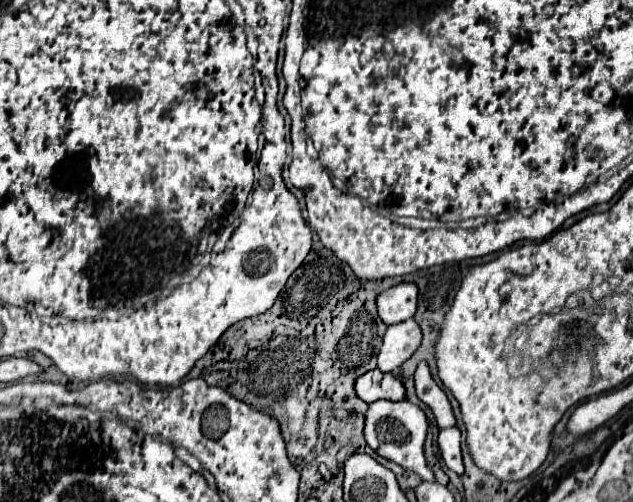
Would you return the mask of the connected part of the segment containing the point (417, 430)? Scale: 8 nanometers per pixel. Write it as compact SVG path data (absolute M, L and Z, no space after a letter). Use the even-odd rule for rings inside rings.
M402 399L402 401L374 401L366 409L366 417L364 417L366 443L380 457L386 457L386 459L394 461L396 465L400 465L408 471L414 471L424 481L434 481L434 475L432 475L430 467L426 465L424 451L422 451L422 445L426 441L426 431L428 431L428 421L426 421L424 411L406 399Z

